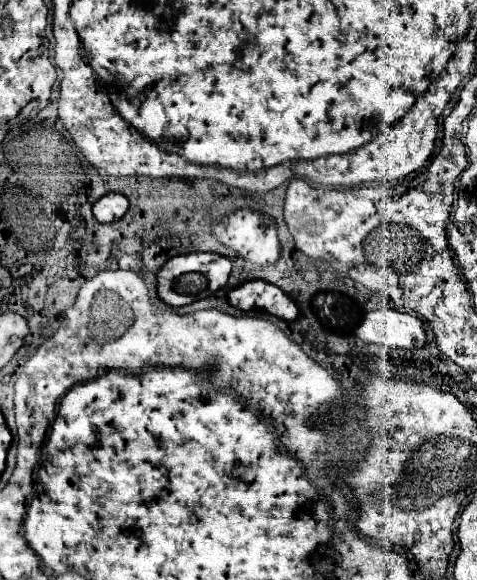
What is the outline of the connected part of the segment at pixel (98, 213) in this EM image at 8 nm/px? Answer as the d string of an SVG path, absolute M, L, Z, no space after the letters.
M107 194L93 206L95 218L103 224L123 218L127 210L129 210L129 200L123 194Z

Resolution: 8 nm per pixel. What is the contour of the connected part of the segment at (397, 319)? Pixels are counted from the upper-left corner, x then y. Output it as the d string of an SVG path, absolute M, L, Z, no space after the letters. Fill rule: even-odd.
M393 308L369 310L353 332L363 342L381 344L385 348L423 348L425 330L417 316L397 312Z

